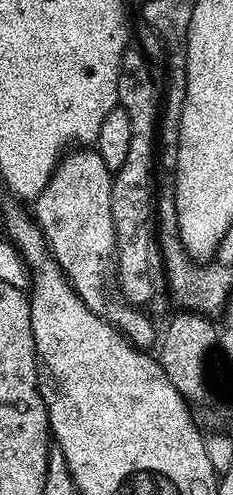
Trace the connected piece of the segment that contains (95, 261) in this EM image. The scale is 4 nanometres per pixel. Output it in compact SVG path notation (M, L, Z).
M76 148L57 166L46 188L34 199L34 217L52 258L62 268L73 292L98 316L112 323L134 346L148 348L158 338L143 309L129 306L114 289L116 229L112 215L113 171L102 164L95 148Z

